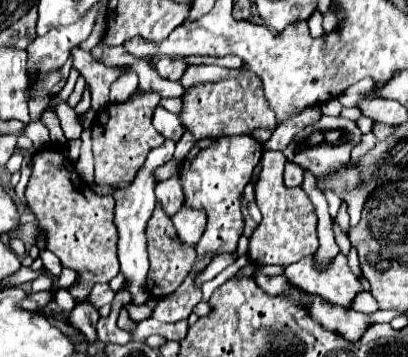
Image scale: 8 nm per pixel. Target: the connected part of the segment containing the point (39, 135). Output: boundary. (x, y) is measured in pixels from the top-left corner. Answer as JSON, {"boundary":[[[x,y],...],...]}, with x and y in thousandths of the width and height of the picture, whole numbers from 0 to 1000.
{"boundary":[[[83,339],[83,345],[69,345],[59,356],[59,373],[64,384],[74,384],[83,395],[83,406],[98,406],[103,412],[118,412],[123,406],[123,378],[118,378],[118,356],[103,345],[103,339]]]}

